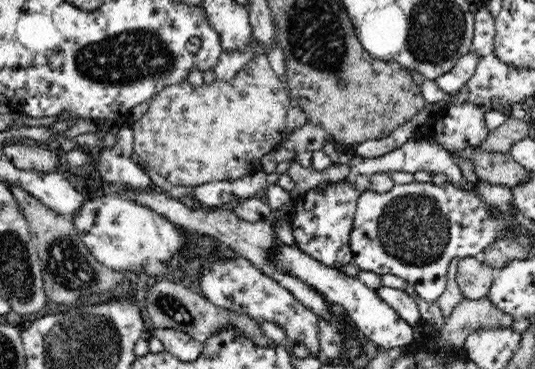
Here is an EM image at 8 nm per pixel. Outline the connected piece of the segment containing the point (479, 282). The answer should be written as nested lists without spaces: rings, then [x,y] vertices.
[[[481,257],[460,258],[456,282],[467,299],[481,299],[489,293],[496,270],[483,263]]]

